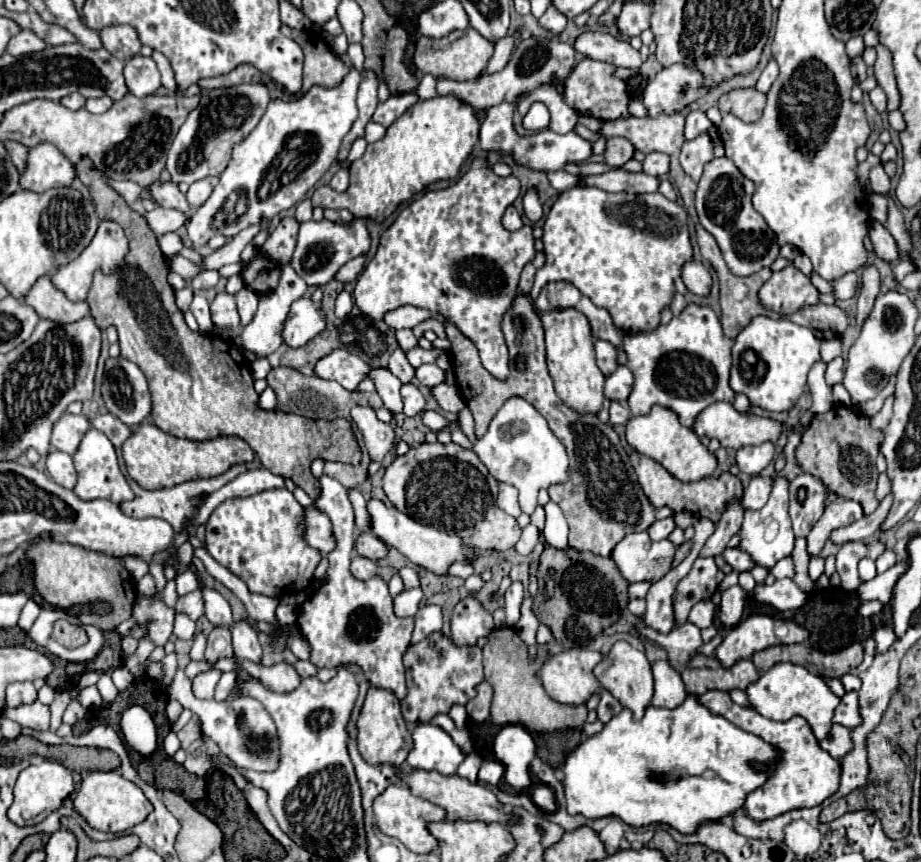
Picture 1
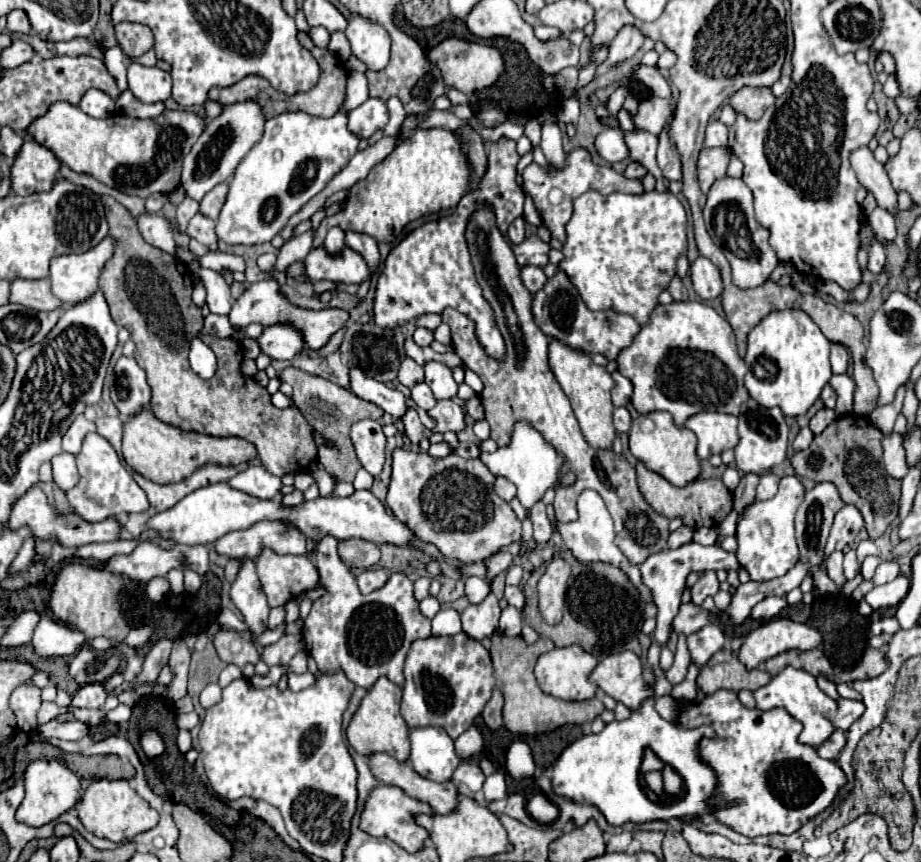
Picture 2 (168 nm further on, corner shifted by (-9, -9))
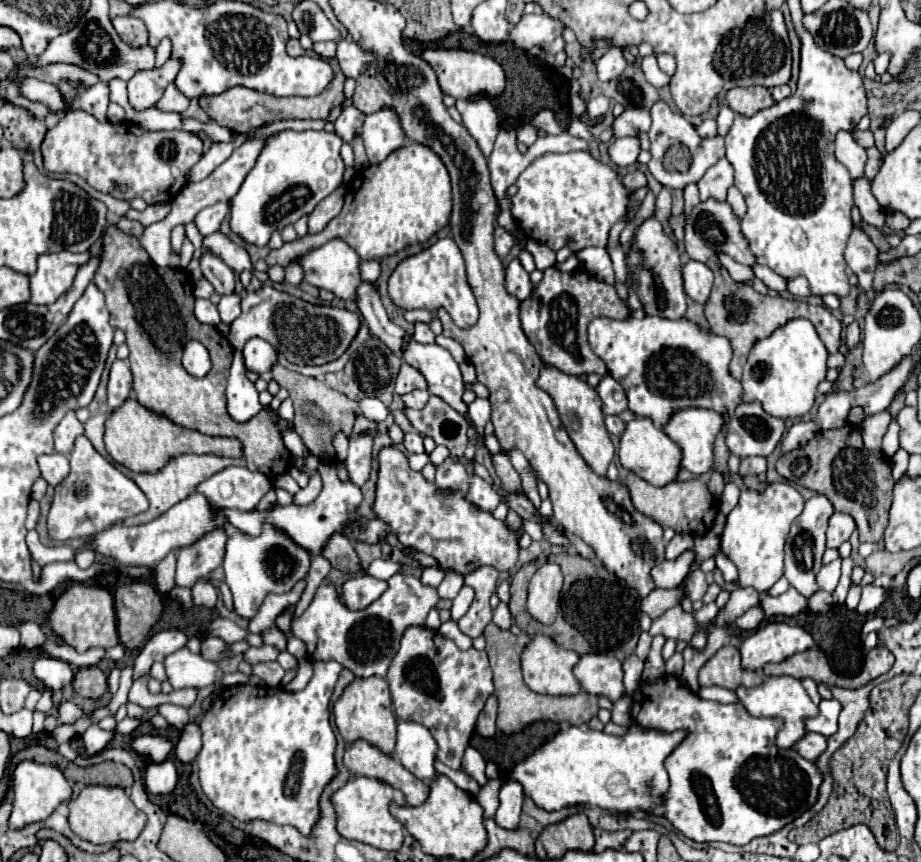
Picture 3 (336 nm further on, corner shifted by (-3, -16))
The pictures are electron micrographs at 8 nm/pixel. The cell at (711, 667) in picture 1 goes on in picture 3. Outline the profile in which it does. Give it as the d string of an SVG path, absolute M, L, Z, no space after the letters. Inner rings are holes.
M723 646L699 672L699 686L723 686L729 690L737 690L739 686L751 688L763 684L763 676L759 672L749 672L741 668L739 650L733 646Z

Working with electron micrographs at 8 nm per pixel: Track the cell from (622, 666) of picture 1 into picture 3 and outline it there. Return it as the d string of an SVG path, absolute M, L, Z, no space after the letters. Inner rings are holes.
M589 654L581 656L573 668L575 678L581 682L583 690L595 696L605 696L617 702L625 694L623 686L623 664L609 654Z

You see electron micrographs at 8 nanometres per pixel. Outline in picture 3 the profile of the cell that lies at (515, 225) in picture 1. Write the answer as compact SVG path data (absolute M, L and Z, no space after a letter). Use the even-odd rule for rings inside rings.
M497 226L495 228L495 252L503 258L503 256L507 256L507 252L515 246L515 236L513 234L509 234L505 228L501 228L501 226Z

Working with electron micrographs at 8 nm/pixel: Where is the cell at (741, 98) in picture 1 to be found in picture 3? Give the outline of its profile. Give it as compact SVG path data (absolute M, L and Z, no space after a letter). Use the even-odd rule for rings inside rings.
M749 86L749 88L731 88L725 94L727 106L741 114L741 116L753 116L769 106L775 104L775 100L771 98L771 92L763 86Z

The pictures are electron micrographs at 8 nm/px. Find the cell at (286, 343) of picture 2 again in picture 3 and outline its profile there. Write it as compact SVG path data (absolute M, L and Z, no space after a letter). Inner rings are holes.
M251 338L243 348L243 358L247 370L253 370L257 374L271 370L271 366L277 362L277 348L261 338Z

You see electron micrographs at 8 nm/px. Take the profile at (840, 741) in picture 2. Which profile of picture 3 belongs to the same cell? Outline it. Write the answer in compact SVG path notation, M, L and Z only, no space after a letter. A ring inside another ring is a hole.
M807 732L805 738L801 738L797 744L795 744L795 750L805 758L805 760L811 760L815 762L827 748L827 738L821 736L821 734L813 734L813 732Z

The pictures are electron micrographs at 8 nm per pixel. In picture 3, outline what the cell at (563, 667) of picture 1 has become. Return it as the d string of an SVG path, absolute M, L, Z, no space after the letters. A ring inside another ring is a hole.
M533 636L531 644L525 648L525 652L521 656L521 668L523 668L525 684L537 694L551 694L551 696L579 694L581 692L581 684L573 676L573 666L577 662L579 662L579 656L573 650L565 650L565 648L557 646L547 636Z

